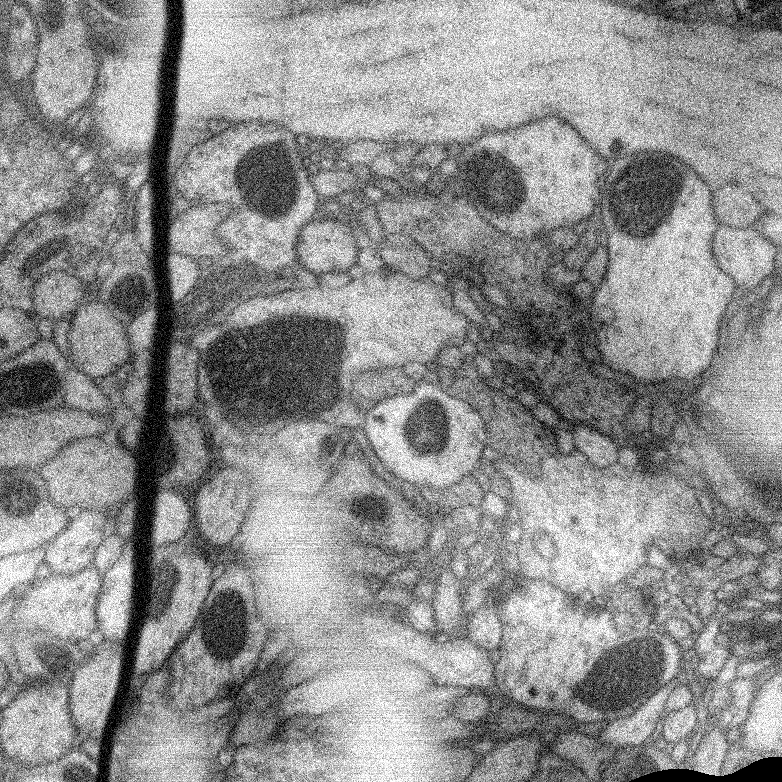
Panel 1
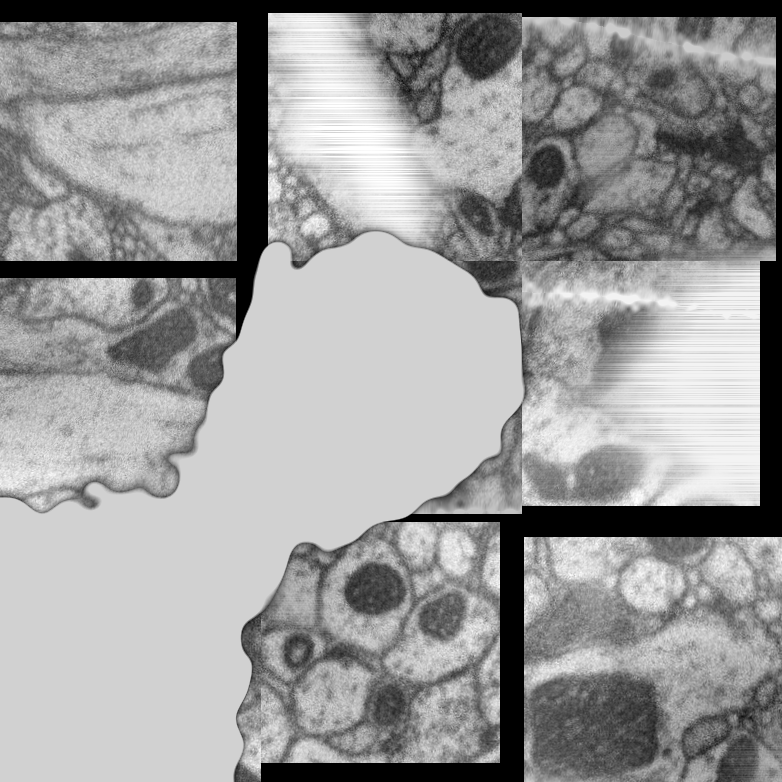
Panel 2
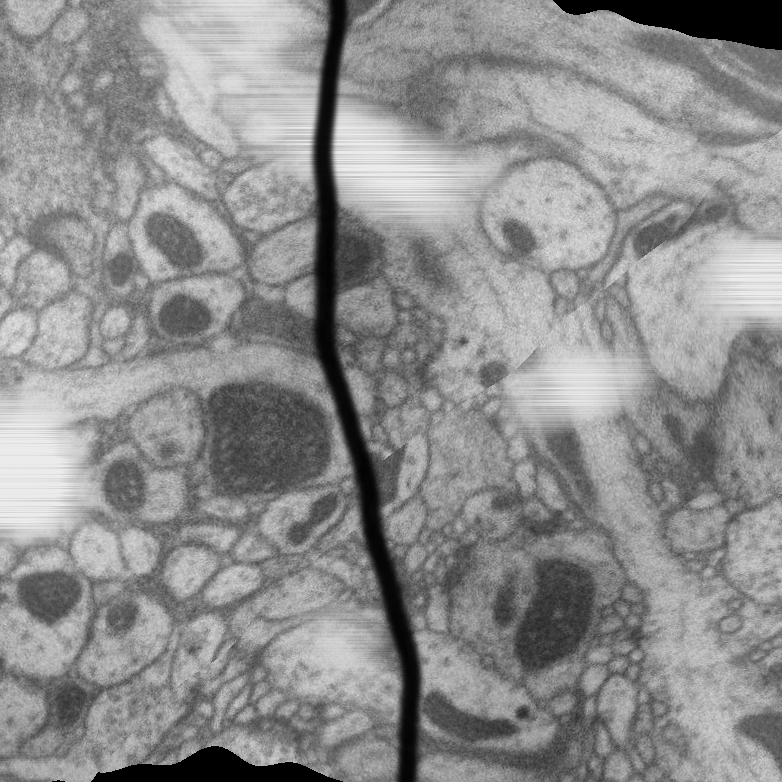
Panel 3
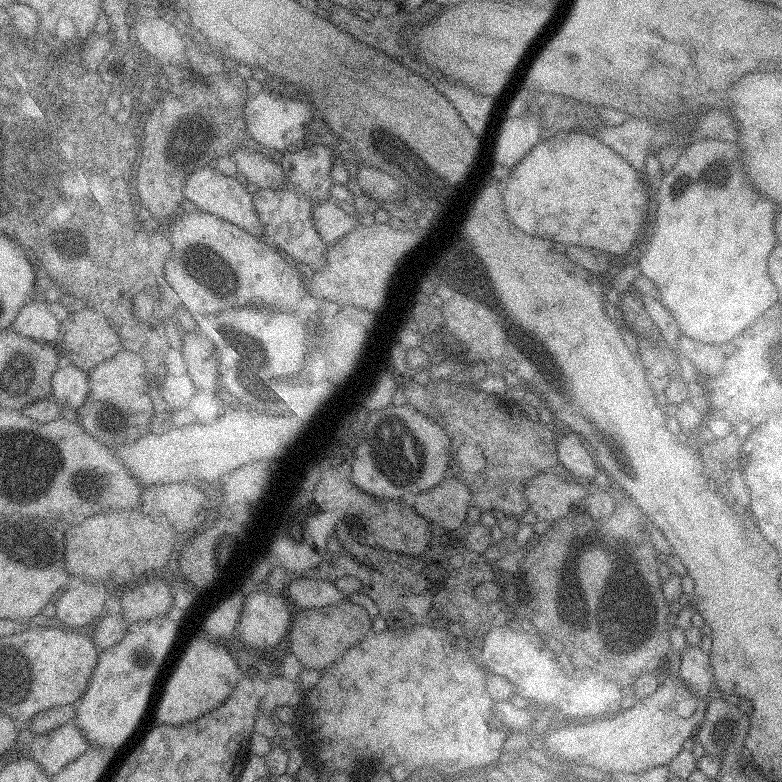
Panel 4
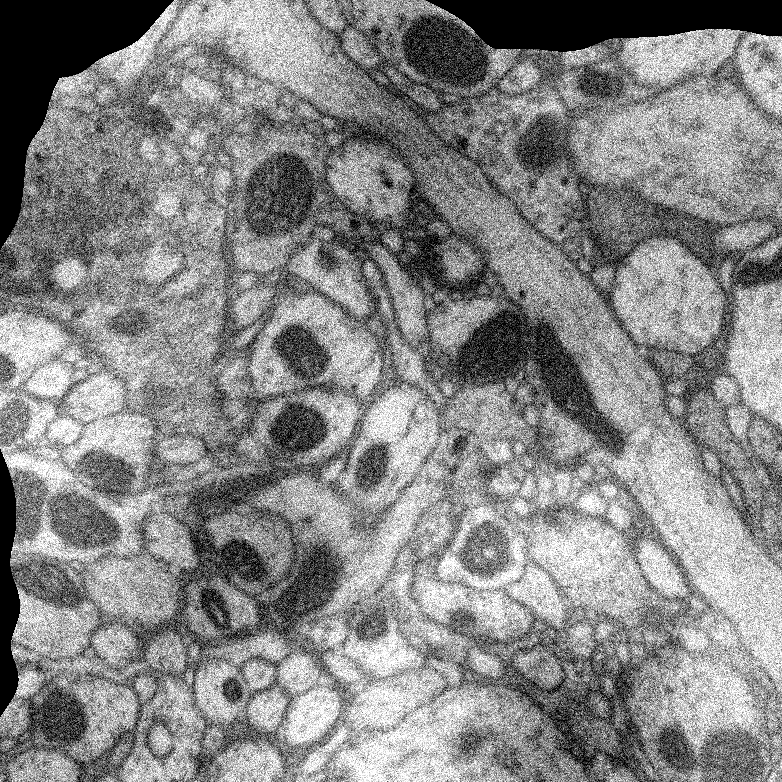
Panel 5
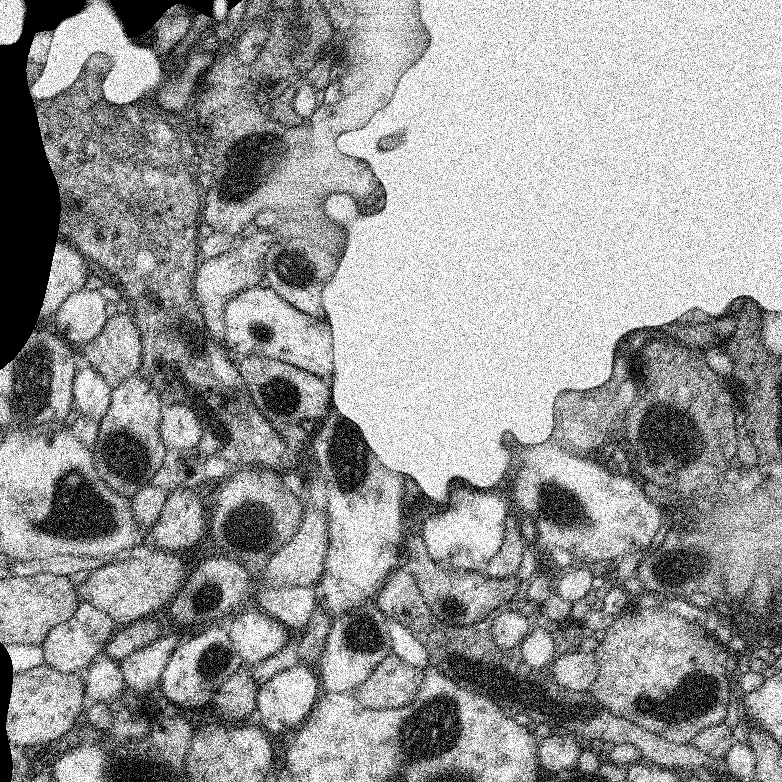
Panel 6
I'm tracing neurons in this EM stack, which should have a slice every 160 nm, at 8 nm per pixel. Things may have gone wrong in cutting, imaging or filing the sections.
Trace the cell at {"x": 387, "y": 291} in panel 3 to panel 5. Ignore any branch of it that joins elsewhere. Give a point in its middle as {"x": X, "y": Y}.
{"x": 488, "y": 411}

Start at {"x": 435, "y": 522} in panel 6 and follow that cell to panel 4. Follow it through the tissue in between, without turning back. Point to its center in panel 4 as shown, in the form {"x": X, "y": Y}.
{"x": 408, "y": 453}

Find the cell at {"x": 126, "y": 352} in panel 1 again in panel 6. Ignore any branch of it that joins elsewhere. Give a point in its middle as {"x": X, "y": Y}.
{"x": 130, "y": 447}

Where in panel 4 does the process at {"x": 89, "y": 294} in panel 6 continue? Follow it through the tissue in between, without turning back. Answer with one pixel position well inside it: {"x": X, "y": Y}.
{"x": 38, "y": 322}

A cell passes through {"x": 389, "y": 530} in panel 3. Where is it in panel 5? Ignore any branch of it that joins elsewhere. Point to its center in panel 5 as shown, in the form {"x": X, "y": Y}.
{"x": 542, "y": 595}

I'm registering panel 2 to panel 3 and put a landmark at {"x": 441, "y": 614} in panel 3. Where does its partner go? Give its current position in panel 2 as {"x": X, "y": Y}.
{"x": 531, "y": 363}

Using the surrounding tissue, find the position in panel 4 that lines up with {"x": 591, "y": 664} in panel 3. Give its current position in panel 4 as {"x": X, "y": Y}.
{"x": 662, "y": 642}

